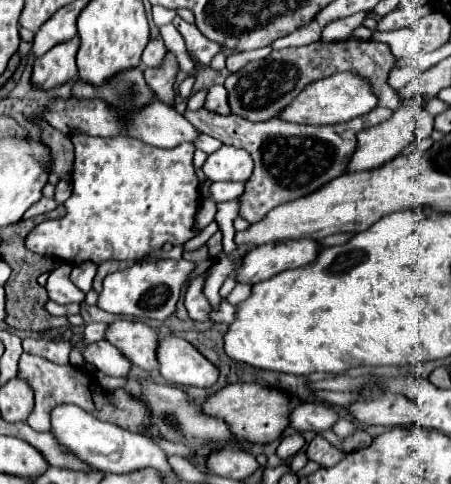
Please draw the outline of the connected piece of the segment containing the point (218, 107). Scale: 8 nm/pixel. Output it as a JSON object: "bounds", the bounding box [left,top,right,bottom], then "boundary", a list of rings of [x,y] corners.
{"bounds":[205,85,229,115],"boundary":[[[213,85],[209,87],[207,93],[207,101],[205,101],[205,109],[227,115],[229,113],[229,101],[227,101],[227,91],[223,85]]]}

